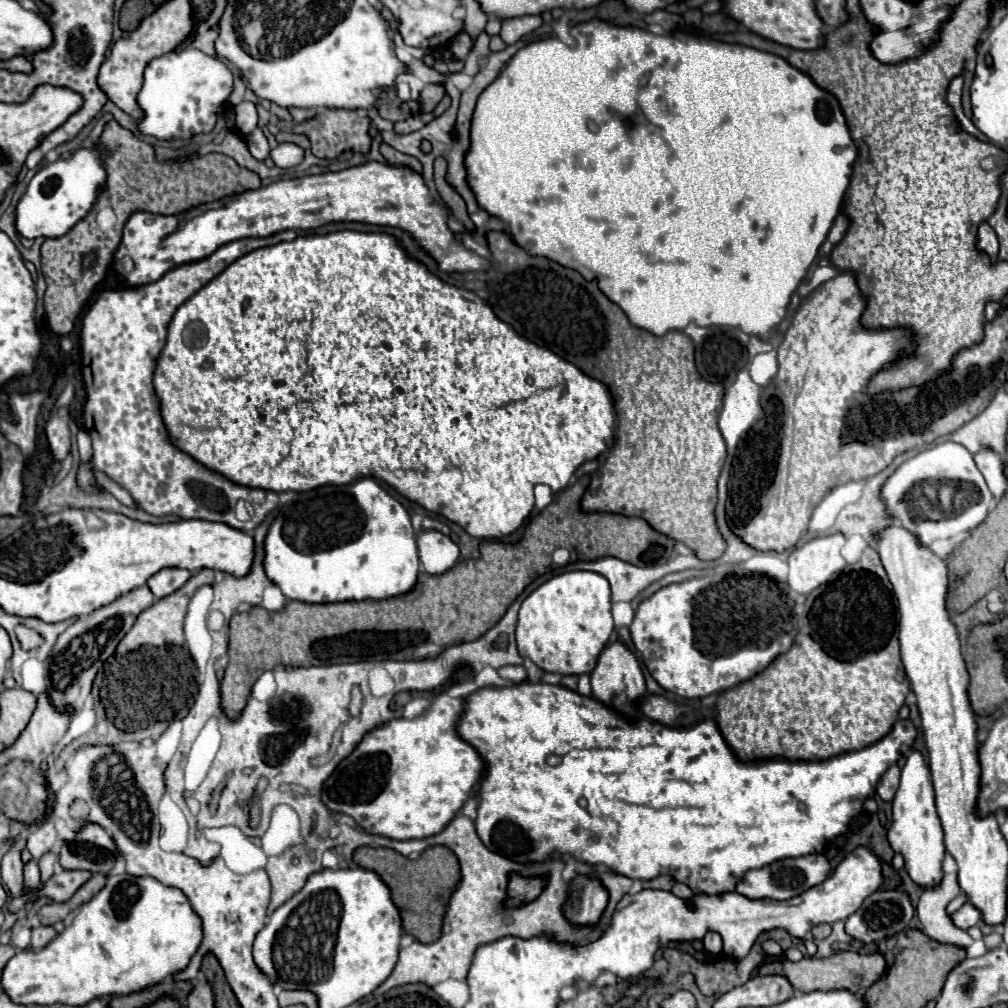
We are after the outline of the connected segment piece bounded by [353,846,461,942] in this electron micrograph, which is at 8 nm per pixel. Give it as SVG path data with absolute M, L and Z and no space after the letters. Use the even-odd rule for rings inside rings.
M361 846L353 852L353 860L359 866L377 872L391 888L393 902L401 910L403 928L407 934L413 934L419 942L435 942L441 936L443 914L447 910L449 896L455 892L461 880L459 860L447 846L433 846L425 850L417 860L411 860L391 848Z

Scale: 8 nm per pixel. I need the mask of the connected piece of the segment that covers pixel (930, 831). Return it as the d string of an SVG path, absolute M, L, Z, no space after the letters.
M913 750L907 756L907 762L901 770L901 784L897 788L897 794L893 798L893 822L889 828L889 842L895 852L901 852L905 858L905 868L913 882L925 888L933 888L939 884L943 876L943 856L945 856L945 844L943 844L943 828L939 824L939 816L935 810L935 796L933 796L933 784L931 774L925 764L925 758L919 750Z

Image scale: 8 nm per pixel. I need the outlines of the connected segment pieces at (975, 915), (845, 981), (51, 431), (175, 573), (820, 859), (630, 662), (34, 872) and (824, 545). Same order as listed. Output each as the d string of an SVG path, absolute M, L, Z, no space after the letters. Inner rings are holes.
M971 902L963 904L963 908L959 908L959 910L953 914L955 926L959 926L959 928L963 928L963 930L975 926L979 920L981 920L981 912L979 912Z
M839 952L829 958L803 958L799 962L791 960L767 960L759 966L759 974L781 974L789 978L789 982L799 990L799 992L813 992L813 990L851 990L851 992L861 992L861 988L869 988L875 980L879 980L885 972L885 958L879 952L873 954L859 954L859 952ZM853 976L859 976L861 982L853 984Z
M59 408L45 426L47 440L55 460L63 460L69 454L71 432L69 432L69 408Z
M163 568L147 580L147 586L151 588L151 594L159 600L179 590L189 580L189 576L189 570L183 568Z
M811 854L801 858L787 858L769 864L767 868L751 870L745 874L745 878L737 884L737 892L741 896L747 896L749 900L761 900L761 898L773 898L773 900L789 900L799 894L803 894L807 888L813 888L815 884L821 884L831 872L831 862L823 854Z
M613 640L601 650L601 654L597 658L597 666L591 672L591 688L593 688L593 696L599 702L603 702L607 706L613 706L621 714L633 716L637 712L635 704L647 692L645 690L645 678L643 678L643 670L641 670L641 664L639 664L637 656L629 650L629 646L625 642Z
M29 860L25 864L23 872L25 872L25 884L27 884L27 888L37 888L39 886L39 866L37 866L37 862Z
M837 532L805 542L789 554L789 588L809 594L847 566L843 555L846 538Z

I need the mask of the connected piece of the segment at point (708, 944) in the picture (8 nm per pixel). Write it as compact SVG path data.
M705 934L703 944L705 944L705 950L711 954L719 954L723 950L723 940L719 934Z

